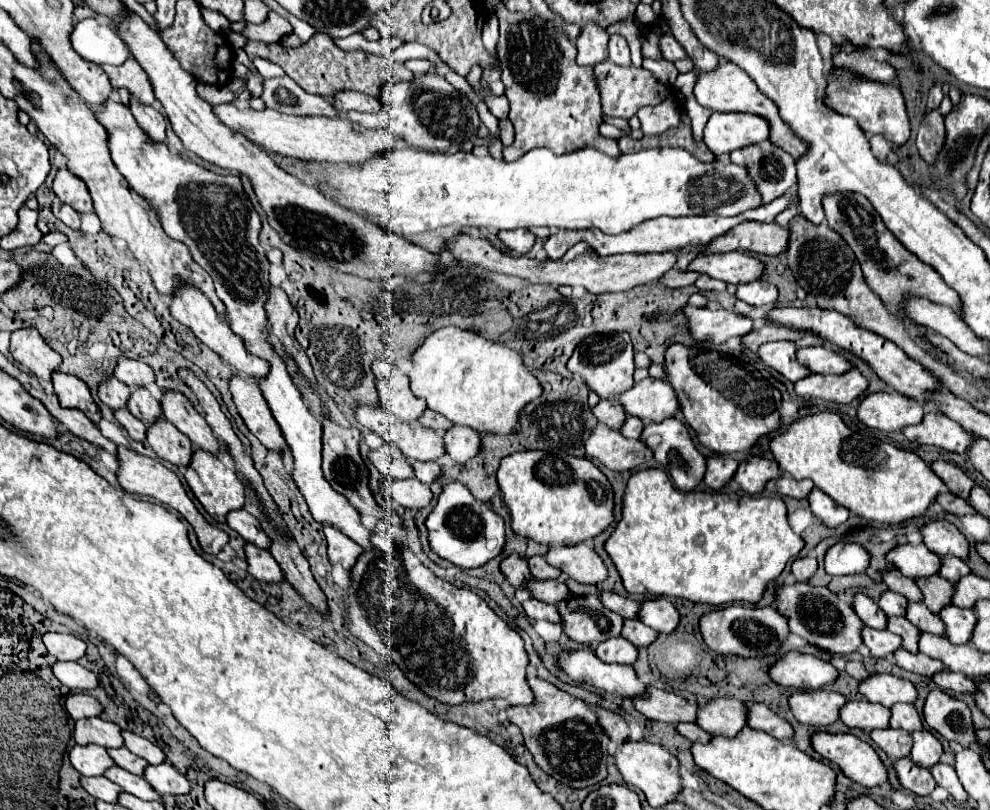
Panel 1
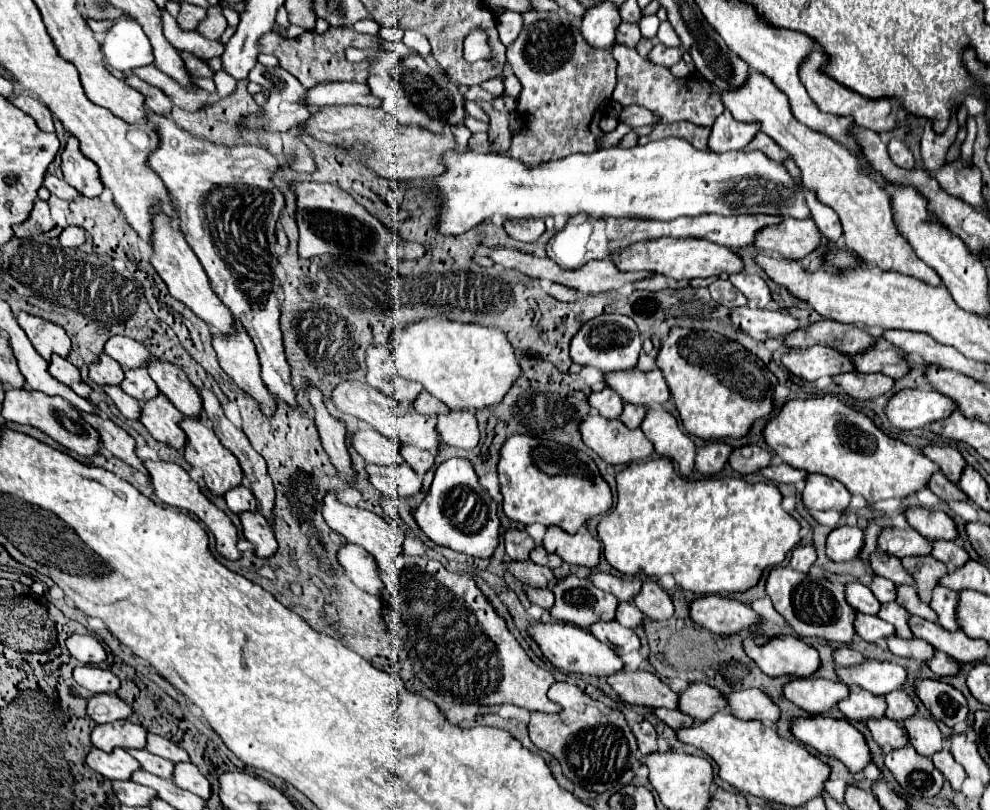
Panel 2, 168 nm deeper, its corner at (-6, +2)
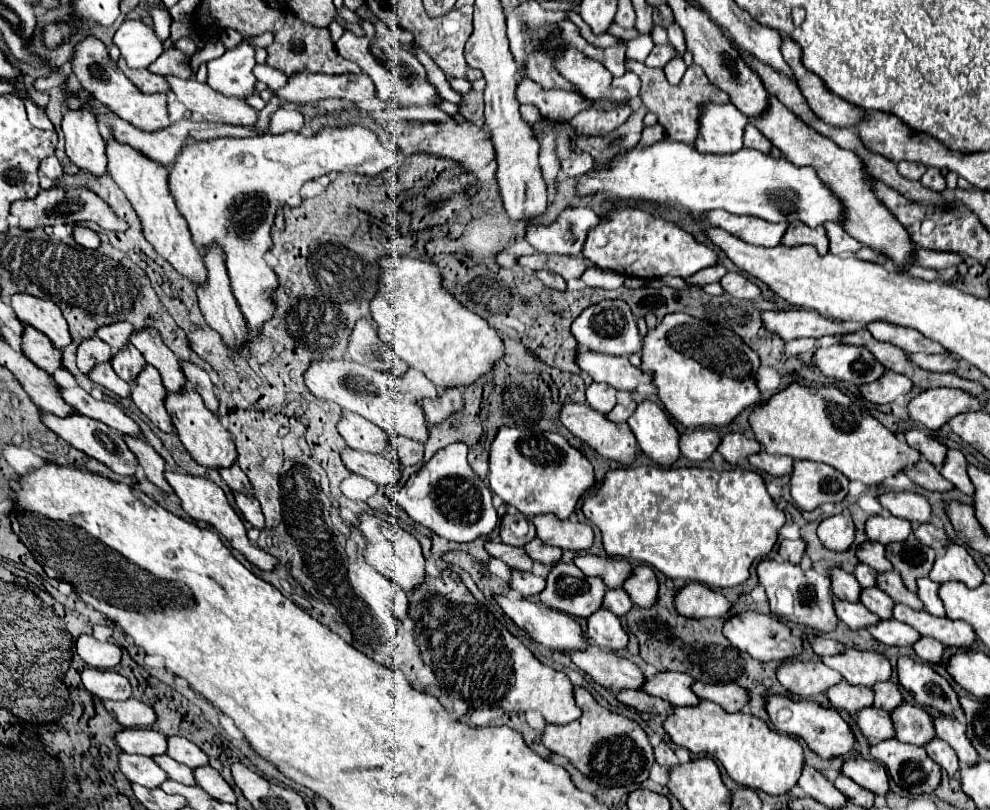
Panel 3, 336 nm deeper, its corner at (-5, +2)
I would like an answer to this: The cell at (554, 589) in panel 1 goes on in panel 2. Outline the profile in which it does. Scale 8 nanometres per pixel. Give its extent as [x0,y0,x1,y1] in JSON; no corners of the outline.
[507,560,555,588]

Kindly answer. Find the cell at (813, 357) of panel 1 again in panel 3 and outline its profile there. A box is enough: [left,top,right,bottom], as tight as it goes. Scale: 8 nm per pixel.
[910,354,958,372]

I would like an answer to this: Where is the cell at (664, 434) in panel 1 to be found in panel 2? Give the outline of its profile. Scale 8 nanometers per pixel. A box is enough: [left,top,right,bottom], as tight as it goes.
[641,406,697,476]

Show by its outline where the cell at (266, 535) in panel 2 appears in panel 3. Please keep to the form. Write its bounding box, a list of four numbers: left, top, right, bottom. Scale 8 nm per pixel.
[234,494,264,530]

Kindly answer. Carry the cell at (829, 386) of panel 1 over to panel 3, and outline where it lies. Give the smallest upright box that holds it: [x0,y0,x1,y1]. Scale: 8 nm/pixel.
[860,374,912,404]

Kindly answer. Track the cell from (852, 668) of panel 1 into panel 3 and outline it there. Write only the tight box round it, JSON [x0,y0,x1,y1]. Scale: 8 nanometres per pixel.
[812,638,846,656]

